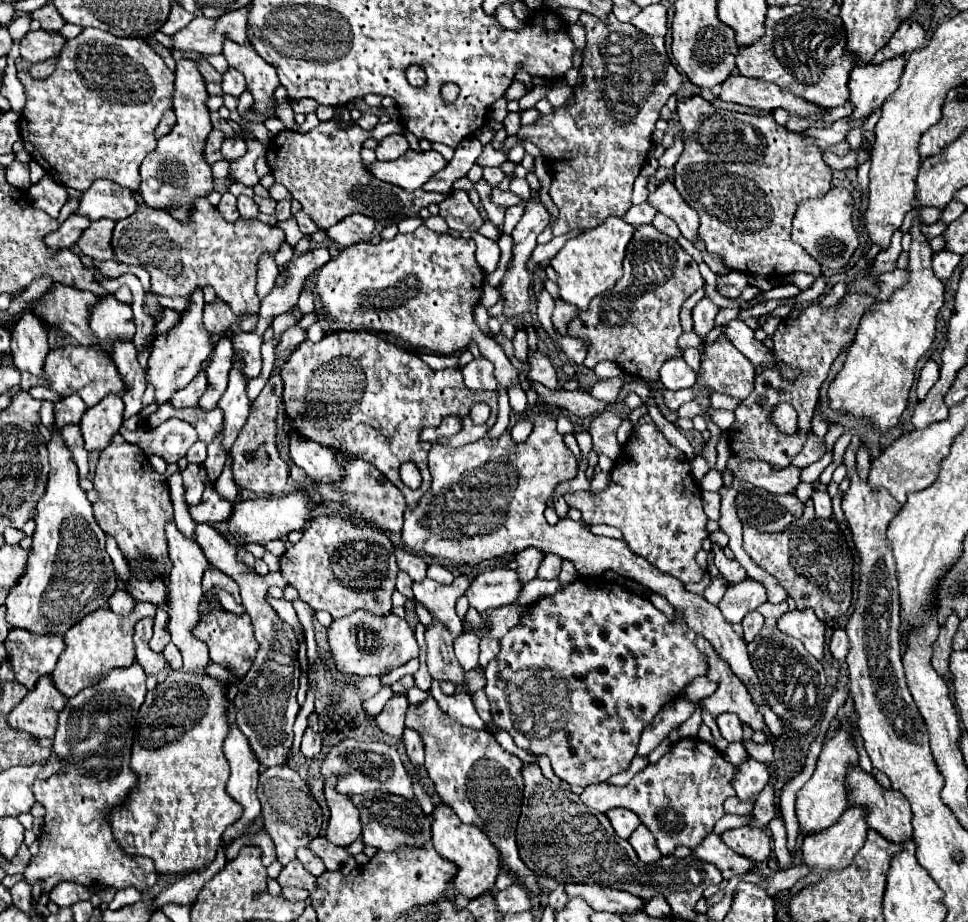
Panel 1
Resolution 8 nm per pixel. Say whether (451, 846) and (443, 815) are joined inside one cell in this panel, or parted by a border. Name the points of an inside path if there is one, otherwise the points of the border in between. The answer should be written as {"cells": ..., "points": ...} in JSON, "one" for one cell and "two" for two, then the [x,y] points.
{"cells":"one","points":[[444,831]]}

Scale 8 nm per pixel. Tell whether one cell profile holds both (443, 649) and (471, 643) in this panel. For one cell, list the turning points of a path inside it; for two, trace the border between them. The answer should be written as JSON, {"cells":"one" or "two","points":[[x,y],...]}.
{"cells":"two","points":[[454,639],[454,653],[456,659],[459,661],[459,664],[461,664],[461,666],[466,671]]}

